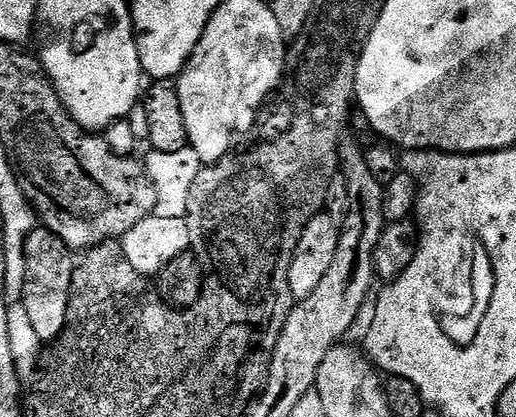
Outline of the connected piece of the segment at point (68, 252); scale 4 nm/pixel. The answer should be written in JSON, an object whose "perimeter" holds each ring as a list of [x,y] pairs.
{"perimeter":[[[37,225],[30,233],[30,237],[26,237],[24,256],[26,257],[26,281],[22,302],[41,344],[50,345],[60,336],[66,325],[68,294],[72,288],[74,252],[71,247],[64,244],[62,237],[50,233],[43,225]]]}

